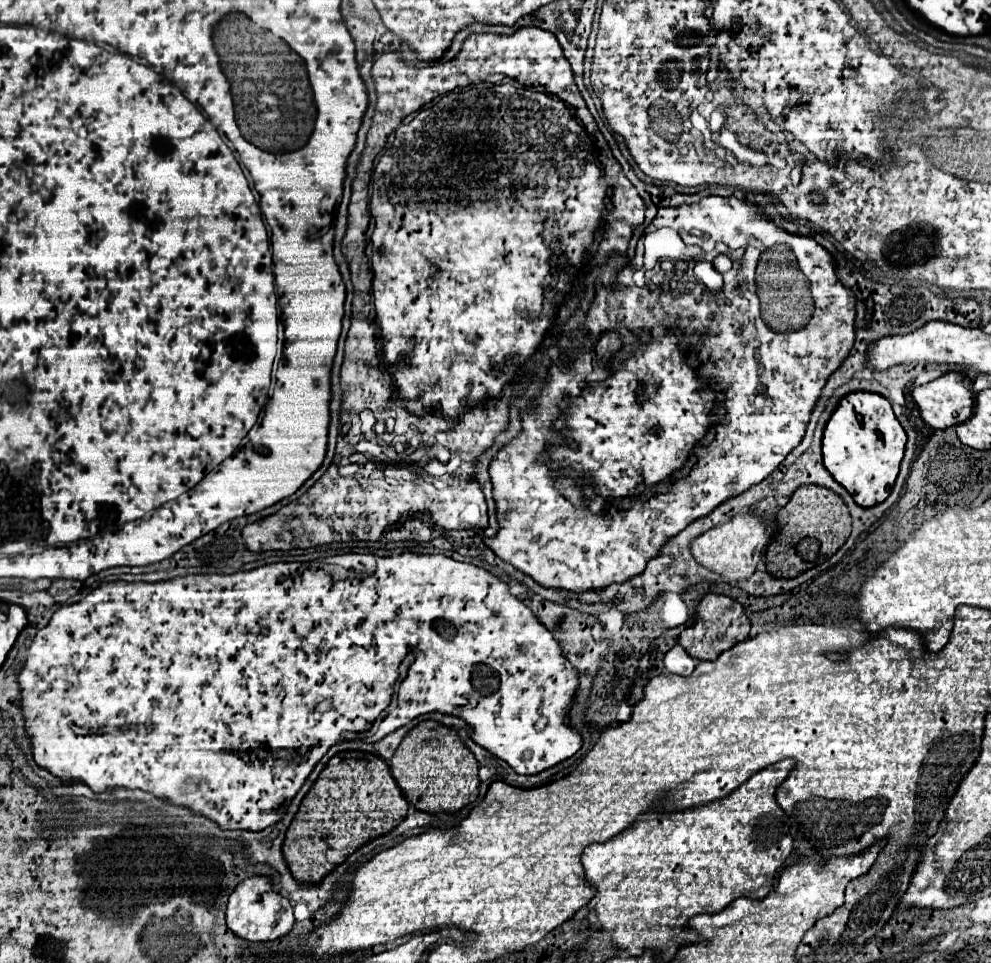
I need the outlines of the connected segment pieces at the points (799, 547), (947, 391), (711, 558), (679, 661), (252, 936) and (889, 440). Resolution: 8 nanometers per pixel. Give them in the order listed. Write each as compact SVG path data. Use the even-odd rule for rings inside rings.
M814 484L800 486L776 514L776 534L766 548L766 570L776 578L794 578L830 558L846 542L850 530L850 512L836 492Z
M948 372L938 380L918 386L912 398L924 422L934 430L946 430L966 422L974 410L972 382L960 372Z
M742 512L742 514L734 516L730 522L722 524L722 526L714 526L708 532L700 534L696 540L692 540L690 552L700 566L716 572L718 576L722 576L728 582L738 582L738 580L750 578L754 574L758 552L768 542L770 542L770 536L766 534L766 528L762 526L760 518L752 516L748 512Z
M672 646L666 654L664 654L664 672L672 672L672 674L680 674L680 676L688 676L694 668L696 668L698 660L694 660L692 656L688 656L684 652L682 646Z
M250 876L244 878L230 894L226 922L236 936L246 938L250 942L266 942L288 934L294 926L294 914L290 900L272 888L270 876Z
M850 392L830 416L822 454L826 470L854 496L860 506L874 506L890 496L906 446L906 432L896 420L890 402L874 392Z

